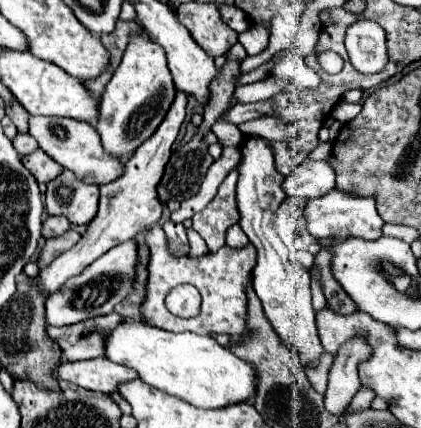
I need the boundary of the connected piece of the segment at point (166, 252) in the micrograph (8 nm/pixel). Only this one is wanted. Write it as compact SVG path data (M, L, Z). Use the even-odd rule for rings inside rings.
M153 226L147 232L147 244L151 250L151 260L149 260L149 284L147 284L147 298L143 302L143 320L149 322L151 326L169 330L169 332L195 332L201 336L207 336L211 332L223 332L231 336L231 344L241 338L245 332L245 314L247 314L247 296L245 296L245 282L249 280L249 274L255 266L255 246L247 244L243 248L231 248L231 246L221 246L217 252L207 252L205 256L177 256L169 250L165 232L161 226ZM179 284L193 284L201 296L201 312L195 318L179 318L173 316L165 308L165 296L169 294L171 288Z

